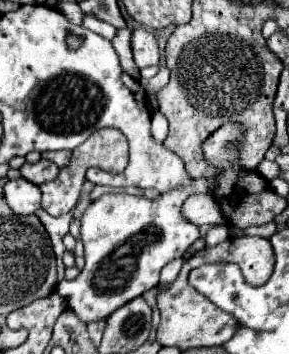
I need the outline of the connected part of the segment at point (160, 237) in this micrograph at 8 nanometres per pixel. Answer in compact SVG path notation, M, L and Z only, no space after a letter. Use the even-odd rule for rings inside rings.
M191 179L188 188L161 193L157 199L107 193L93 201L81 219L85 267L75 279L63 279L57 287L57 293L67 301L67 307L83 323L91 323L107 319L111 311L157 287L161 269L169 261L183 257L185 251L201 237L197 225L183 221L183 201L191 194L213 195L213 185L215 183L211 179Z

